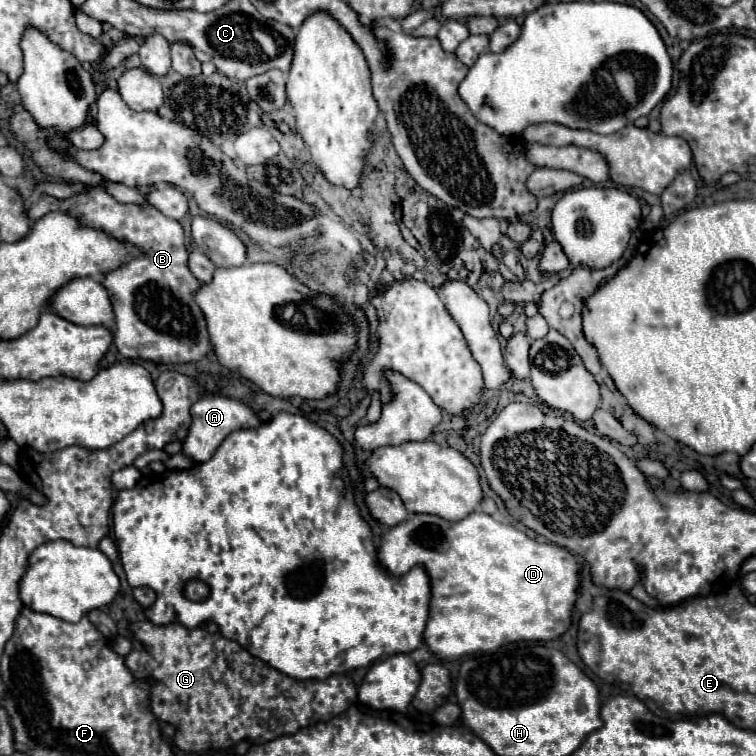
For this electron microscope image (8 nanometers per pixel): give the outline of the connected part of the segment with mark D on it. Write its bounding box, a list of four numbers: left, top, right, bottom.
[377,511,579,661]

